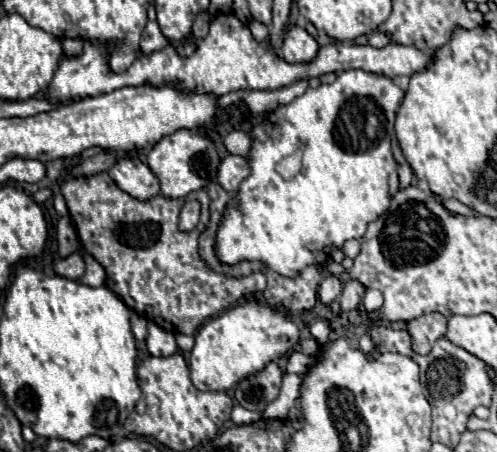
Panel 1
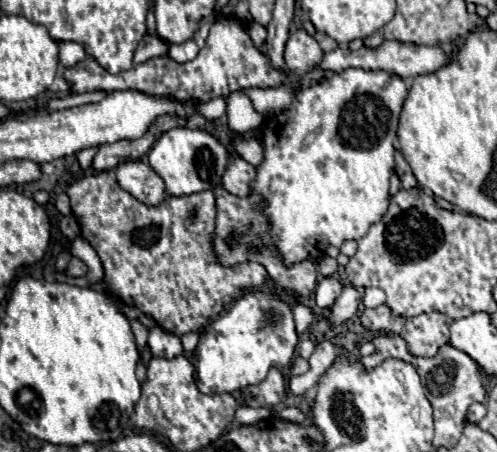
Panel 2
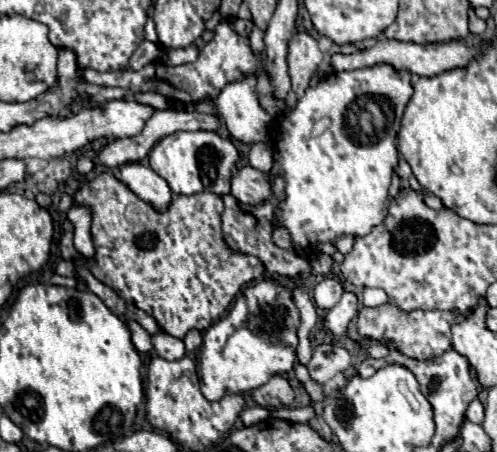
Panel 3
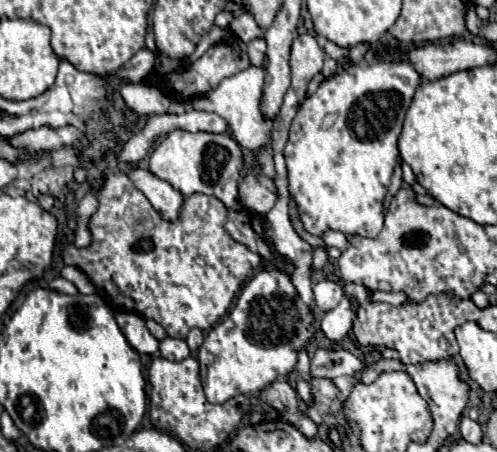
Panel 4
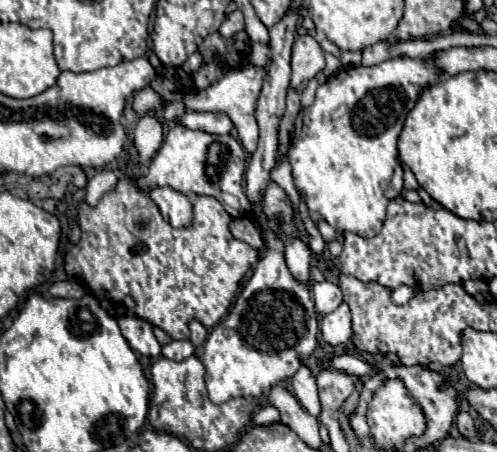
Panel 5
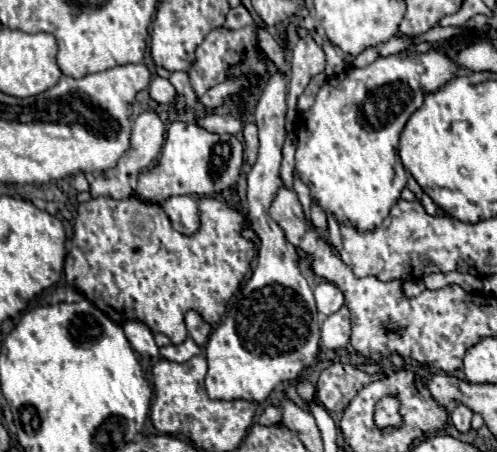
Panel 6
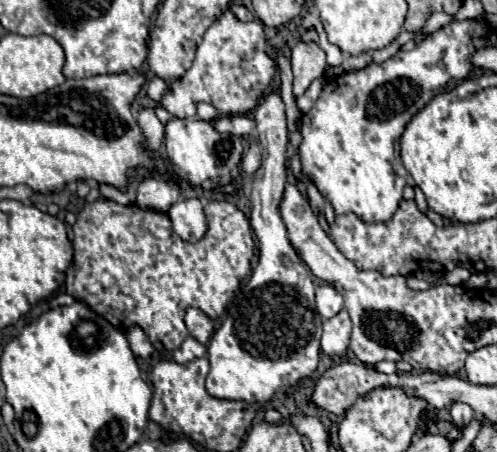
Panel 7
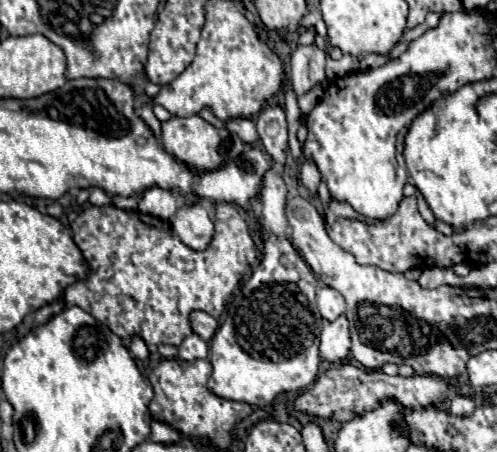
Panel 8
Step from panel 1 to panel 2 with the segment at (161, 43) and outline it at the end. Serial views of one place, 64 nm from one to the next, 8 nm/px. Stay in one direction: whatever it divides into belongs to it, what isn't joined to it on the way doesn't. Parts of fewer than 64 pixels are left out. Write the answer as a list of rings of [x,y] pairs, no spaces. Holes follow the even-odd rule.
[[[146,34],[142,38],[142,42],[138,44],[138,50],[134,52],[134,64],[144,64],[150,58],[162,56],[168,52],[168,44],[164,44],[160,38]]]

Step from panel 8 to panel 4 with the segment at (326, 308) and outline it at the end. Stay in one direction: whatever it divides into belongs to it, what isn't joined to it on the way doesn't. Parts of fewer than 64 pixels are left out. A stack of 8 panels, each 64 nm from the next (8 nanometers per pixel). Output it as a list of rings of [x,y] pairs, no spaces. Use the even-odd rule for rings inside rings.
[[[320,280],[320,282],[314,284],[314,304],[322,312],[336,308],[342,298],[344,298],[344,292],[342,292],[340,284],[330,282],[330,280]]]

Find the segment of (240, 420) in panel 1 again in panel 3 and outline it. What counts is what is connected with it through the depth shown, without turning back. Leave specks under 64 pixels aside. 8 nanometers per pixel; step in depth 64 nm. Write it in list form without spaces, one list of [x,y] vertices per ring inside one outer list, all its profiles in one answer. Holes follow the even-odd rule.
[[[256,406],[256,408],[246,408],[246,410],[240,414],[240,418],[242,418],[242,422],[244,422],[246,426],[258,424],[260,420],[266,420],[268,416],[270,416],[270,412],[268,412],[266,408],[260,408],[260,406]]]

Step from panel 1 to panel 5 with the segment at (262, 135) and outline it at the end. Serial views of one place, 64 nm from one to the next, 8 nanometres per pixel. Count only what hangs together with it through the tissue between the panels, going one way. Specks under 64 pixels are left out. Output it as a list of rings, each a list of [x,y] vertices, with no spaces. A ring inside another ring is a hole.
[[[390,58],[390,60],[384,60],[376,66],[350,66],[350,68],[342,68],[338,74],[330,76],[316,92],[316,100],[312,106],[308,106],[306,110],[300,110],[298,118],[296,118],[296,130],[294,130],[294,136],[292,136],[292,148],[288,150],[290,154],[290,164],[292,164],[292,176],[294,176],[294,184],[296,188],[304,194],[306,198],[306,204],[308,204],[308,210],[310,210],[310,216],[314,222],[318,222],[320,218],[324,218],[332,228],[336,230],[342,230],[342,232],[358,232],[358,236],[376,236],[376,232],[380,232],[382,228],[382,222],[384,222],[384,216],[386,216],[386,206],[390,202],[390,180],[394,174],[394,168],[398,164],[398,150],[396,150],[396,142],[398,142],[398,136],[402,132],[402,126],[404,126],[404,120],[406,120],[406,114],[416,106],[418,98],[420,98],[420,92],[430,86],[432,82],[436,82],[442,74],[442,68],[436,66],[434,58],[426,58],[426,60],[418,60],[418,58]]]

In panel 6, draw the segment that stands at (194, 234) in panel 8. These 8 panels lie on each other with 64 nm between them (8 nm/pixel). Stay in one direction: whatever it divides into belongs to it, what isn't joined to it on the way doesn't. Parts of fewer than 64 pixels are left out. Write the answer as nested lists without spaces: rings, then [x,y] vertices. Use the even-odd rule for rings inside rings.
[[[176,196],[168,198],[162,204],[164,212],[168,214],[174,230],[186,236],[194,236],[200,228],[200,214],[198,214],[198,202],[192,196]]]

